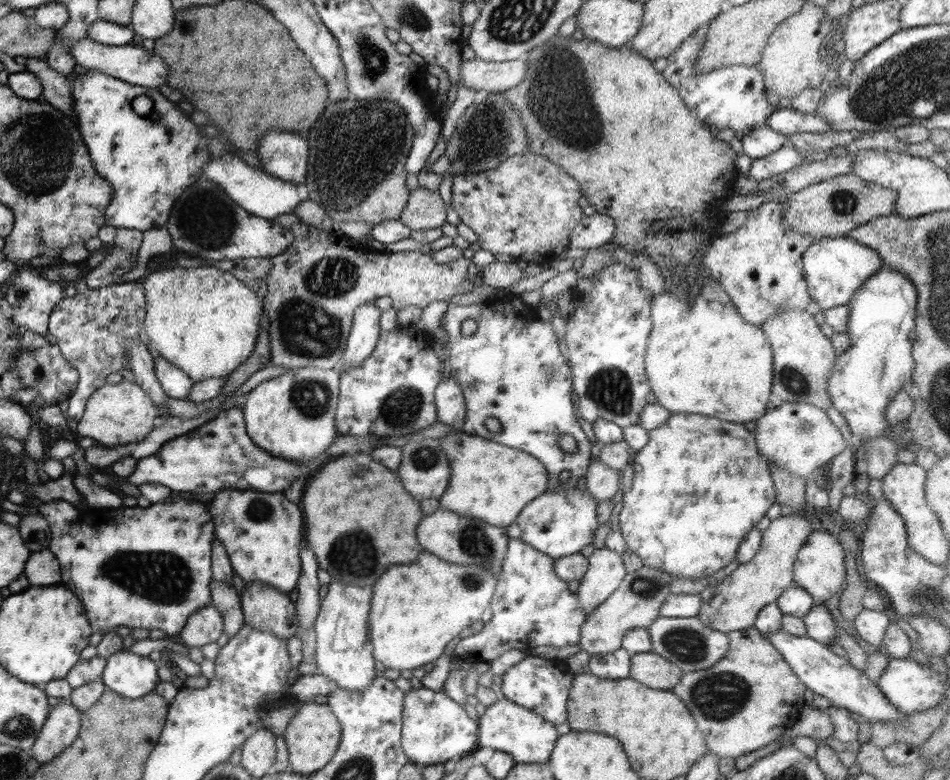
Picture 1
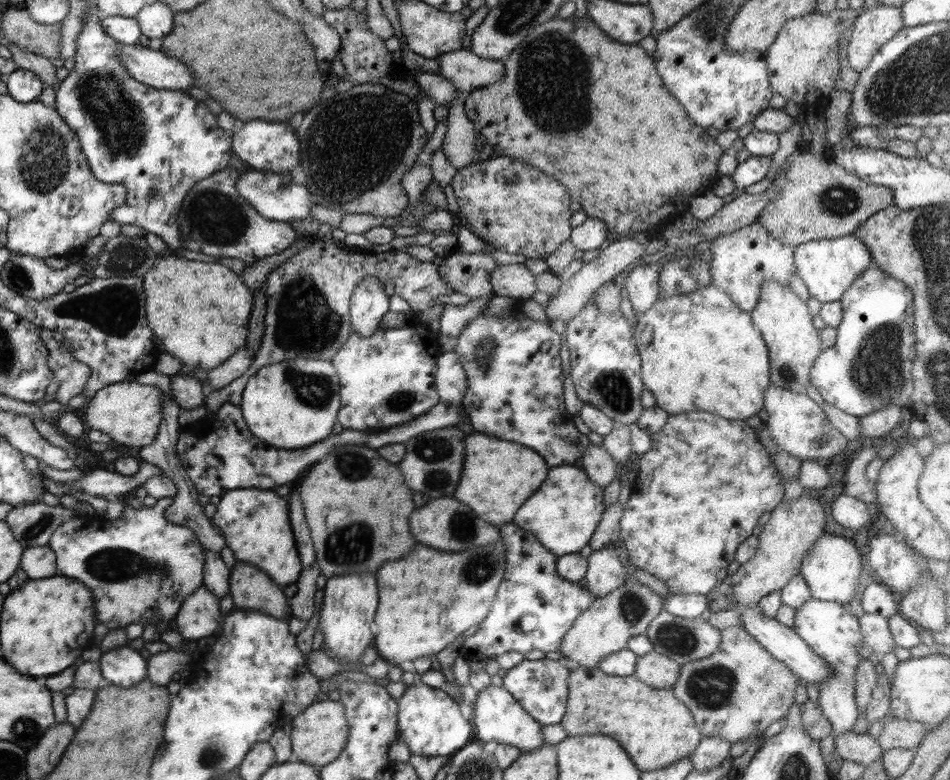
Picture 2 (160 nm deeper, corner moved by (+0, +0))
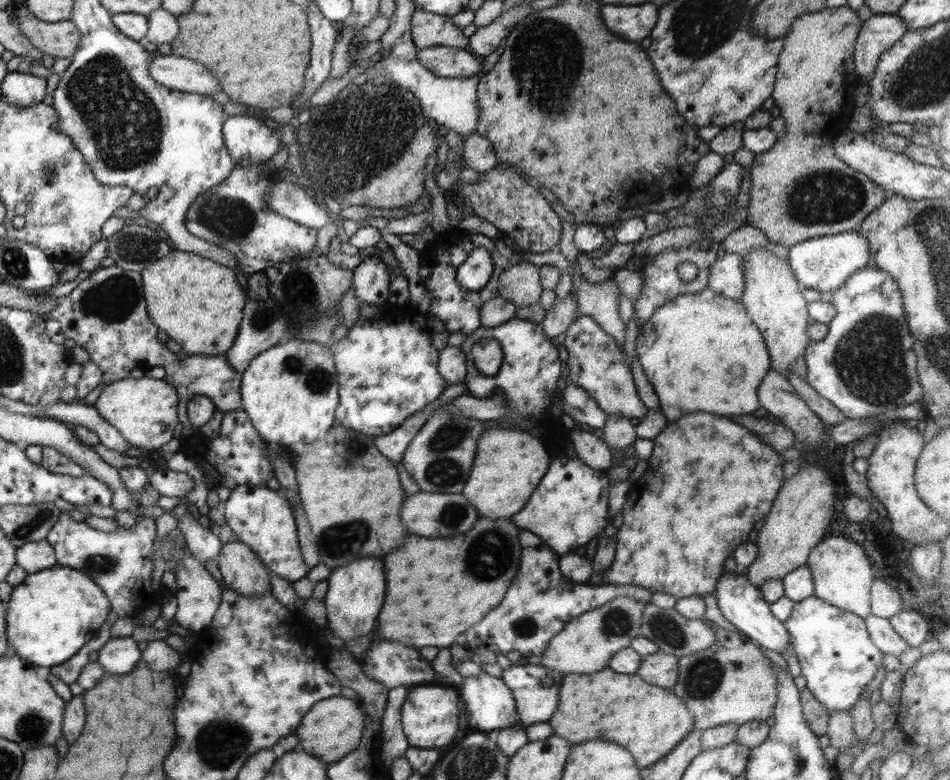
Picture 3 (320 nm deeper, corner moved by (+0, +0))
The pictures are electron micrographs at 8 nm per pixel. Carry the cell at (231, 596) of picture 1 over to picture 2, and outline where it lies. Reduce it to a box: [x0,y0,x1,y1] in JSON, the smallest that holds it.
[203,548,230,601]

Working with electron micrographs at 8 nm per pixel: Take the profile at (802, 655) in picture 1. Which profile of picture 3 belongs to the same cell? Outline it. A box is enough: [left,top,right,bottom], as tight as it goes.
[714,570,791,654]

